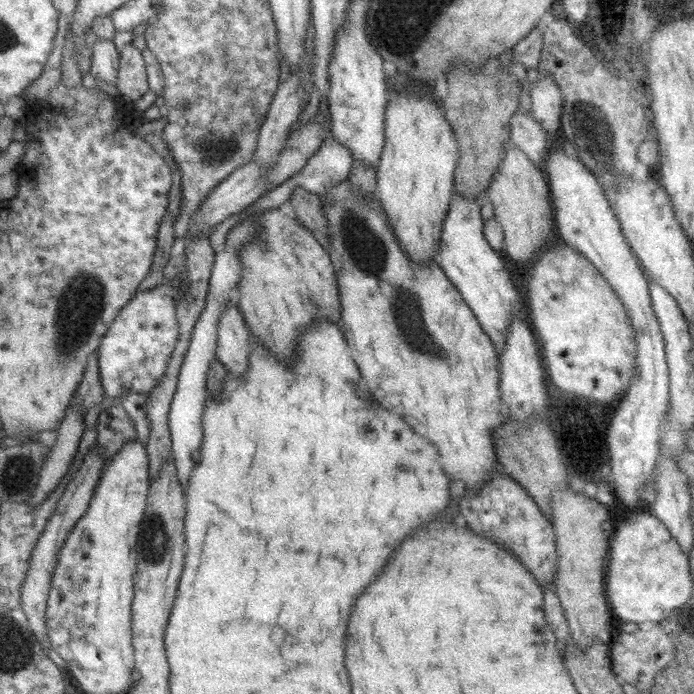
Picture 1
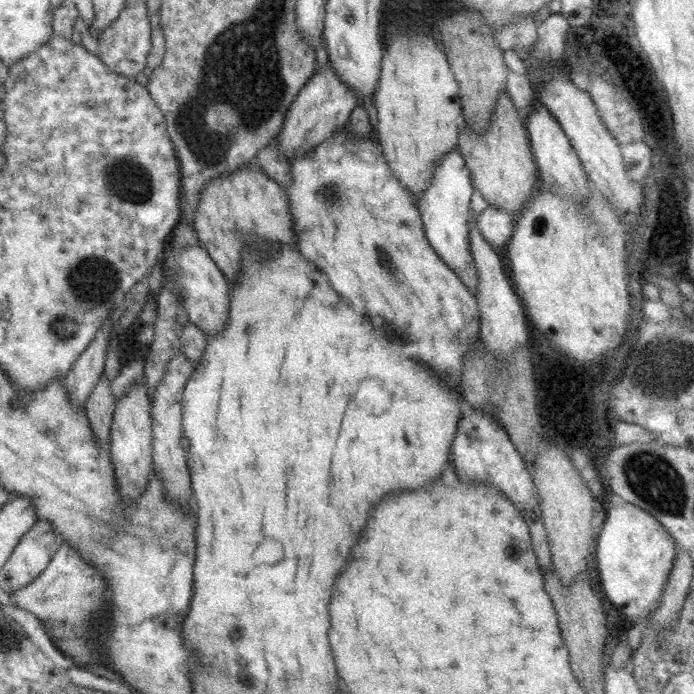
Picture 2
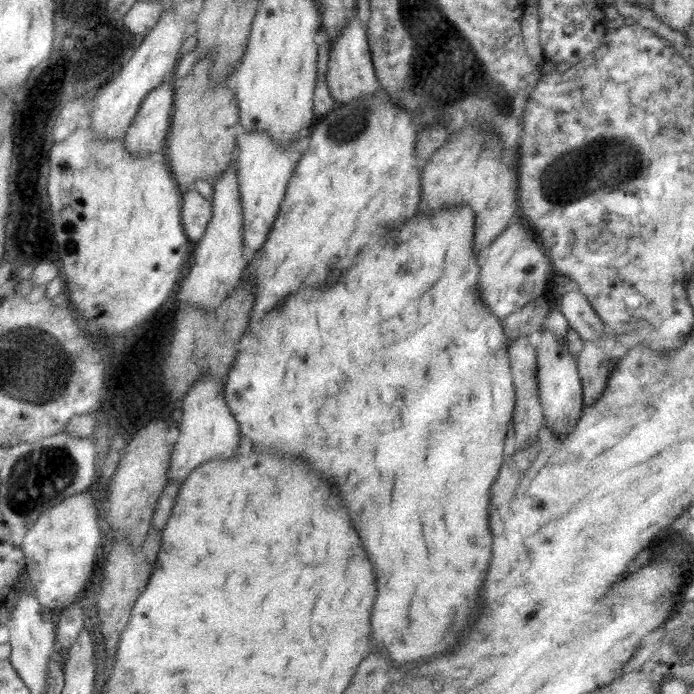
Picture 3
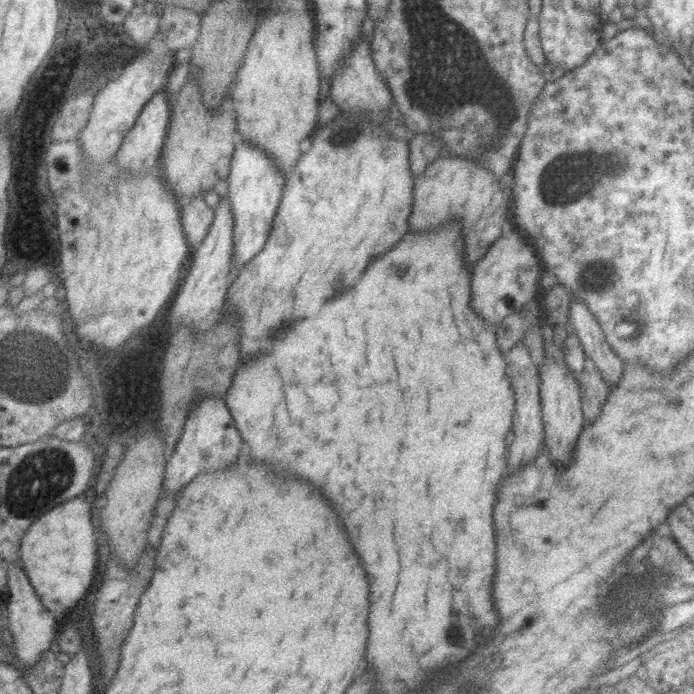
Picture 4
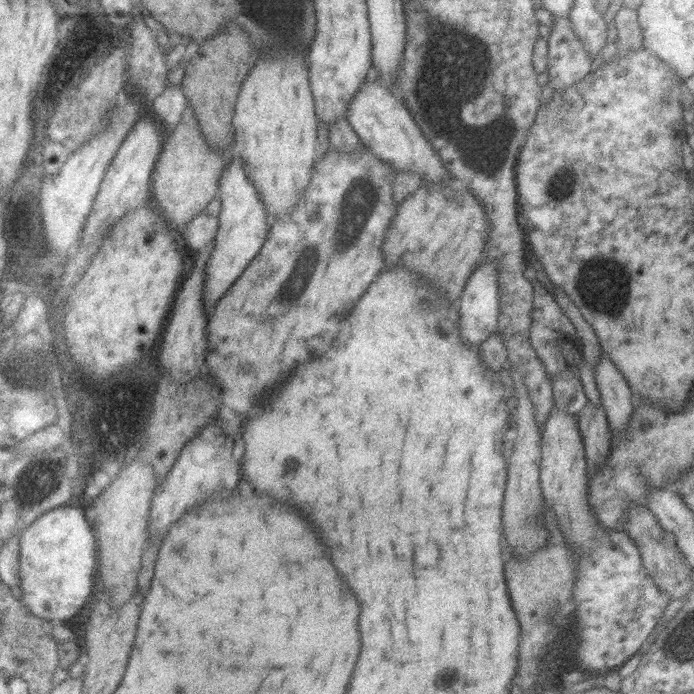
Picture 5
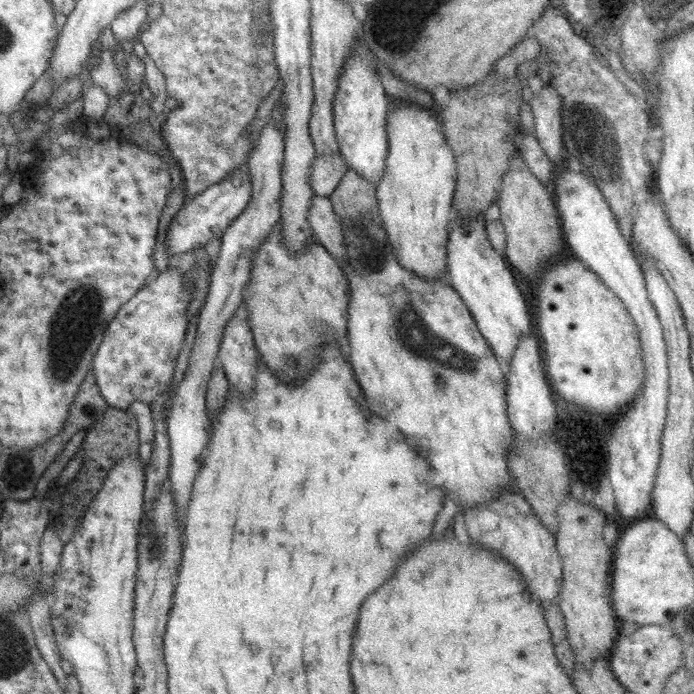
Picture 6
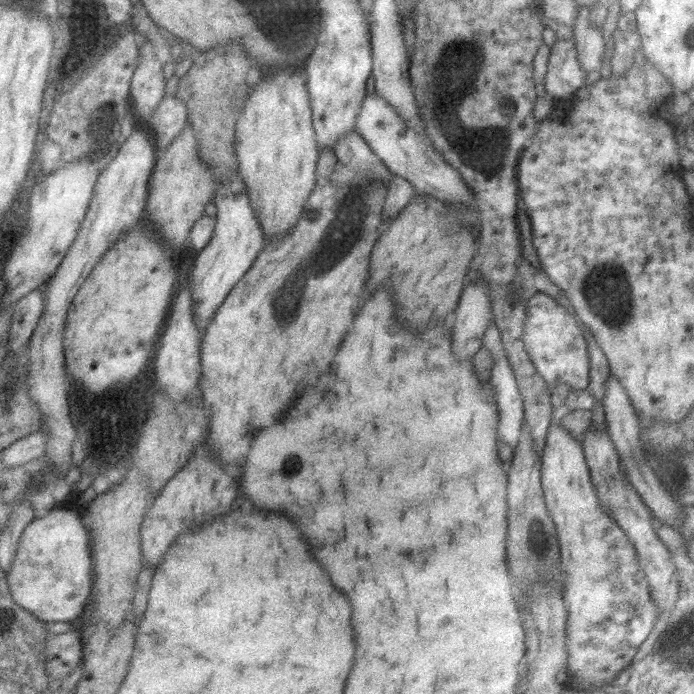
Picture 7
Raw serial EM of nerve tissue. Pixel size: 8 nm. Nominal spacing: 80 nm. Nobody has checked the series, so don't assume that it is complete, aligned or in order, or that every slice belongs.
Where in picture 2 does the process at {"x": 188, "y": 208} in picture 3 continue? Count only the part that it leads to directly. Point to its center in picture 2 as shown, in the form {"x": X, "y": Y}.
{"x": 495, "y": 225}

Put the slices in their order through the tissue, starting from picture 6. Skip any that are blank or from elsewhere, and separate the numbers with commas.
6, 1, 7, 5, 2, 4, 3

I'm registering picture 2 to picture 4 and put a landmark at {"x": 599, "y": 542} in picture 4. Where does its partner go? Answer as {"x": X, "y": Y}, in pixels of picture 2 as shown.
{"x": 94, "y": 542}

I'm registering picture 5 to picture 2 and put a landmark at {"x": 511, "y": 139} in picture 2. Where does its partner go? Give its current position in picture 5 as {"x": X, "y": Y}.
{"x": 182, "y": 139}

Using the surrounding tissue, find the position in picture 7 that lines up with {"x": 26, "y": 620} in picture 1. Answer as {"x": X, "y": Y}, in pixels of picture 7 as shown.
{"x": 667, "y": 620}

